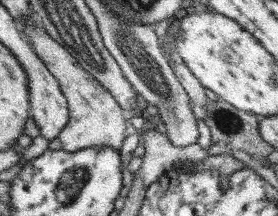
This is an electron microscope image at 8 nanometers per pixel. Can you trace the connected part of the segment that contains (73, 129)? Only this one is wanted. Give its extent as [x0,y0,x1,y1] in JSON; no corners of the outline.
[18,16,129,152]

